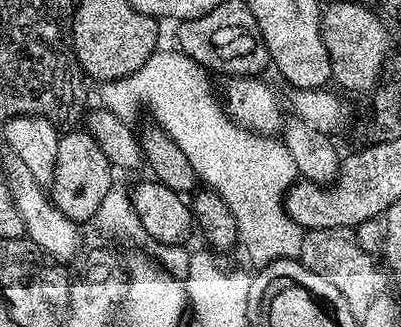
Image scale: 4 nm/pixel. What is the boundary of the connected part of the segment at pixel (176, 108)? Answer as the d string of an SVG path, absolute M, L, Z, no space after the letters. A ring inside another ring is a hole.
M158 49L135 73L124 75L121 79L102 82L100 87L101 99L105 102L102 103L104 110L113 111L120 119L126 121L132 120L132 115L140 107L146 107L153 114L152 122L174 139L179 149L183 149L183 154L187 156L187 161L191 161L198 180L208 190L223 197L223 201L227 201L227 209L231 209L237 222L240 246L249 247L249 255L257 265L273 263L277 259L297 259L301 254L303 228L291 221L291 217L287 217L283 206L285 192L299 178L291 153L287 153L280 138L262 135L234 122L219 102L218 96L217 99L213 96L213 91L209 88L210 76L195 60L188 59L180 50L172 50Z

